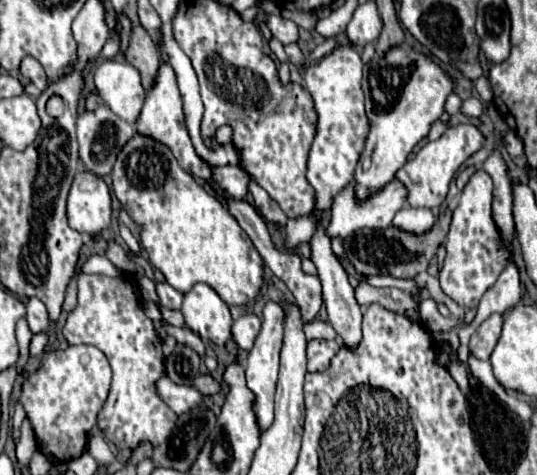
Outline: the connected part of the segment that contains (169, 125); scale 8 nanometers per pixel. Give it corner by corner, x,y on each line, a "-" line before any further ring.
162,63
160,65
160,71
158,71
158,77
156,77
156,83
152,87
152,91
146,95
146,101
144,101
144,107
140,111
140,117
136,121
136,131
138,133
144,133
144,137
152,137
154,141
160,141
162,145
166,145
176,161
180,163
180,167
188,173
192,173
194,177
200,177
204,181
210,183
210,187
220,195
224,197
224,191
216,185
214,177
212,177
212,167
196,155
194,147
192,147
192,141
188,137
188,131
186,131
186,125
184,125
184,113
182,113
182,95
178,91
178,83
176,83
176,75
174,75
174,69
170,67
170,63

